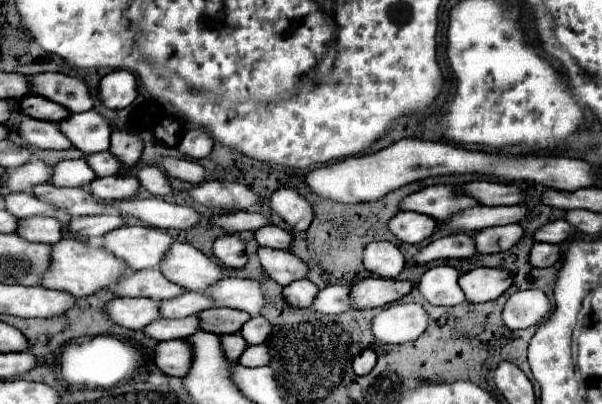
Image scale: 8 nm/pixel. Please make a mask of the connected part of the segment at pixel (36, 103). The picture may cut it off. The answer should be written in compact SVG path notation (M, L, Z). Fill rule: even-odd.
M28 94L26 98L20 98L20 112L36 120L50 120L50 122L60 122L68 118L68 110L64 110L62 106L56 106L56 102L48 102L46 98L32 96L32 94Z

